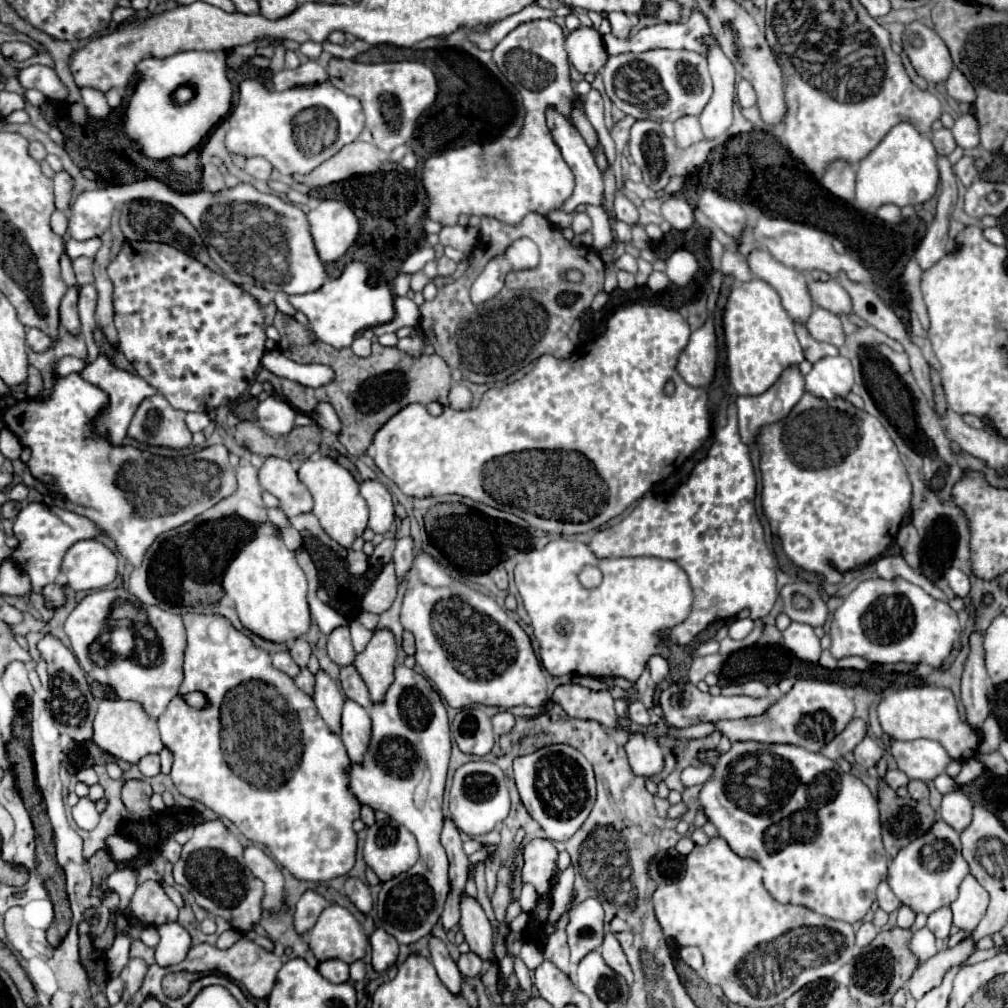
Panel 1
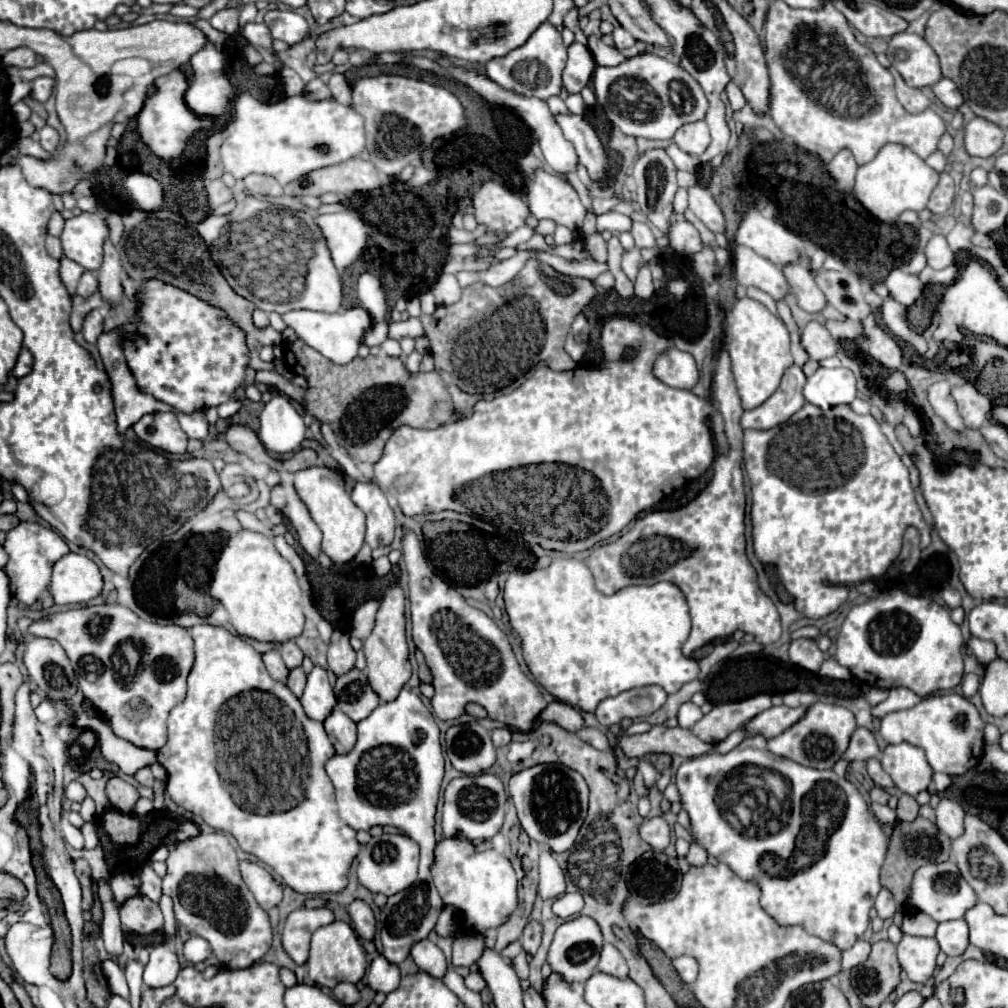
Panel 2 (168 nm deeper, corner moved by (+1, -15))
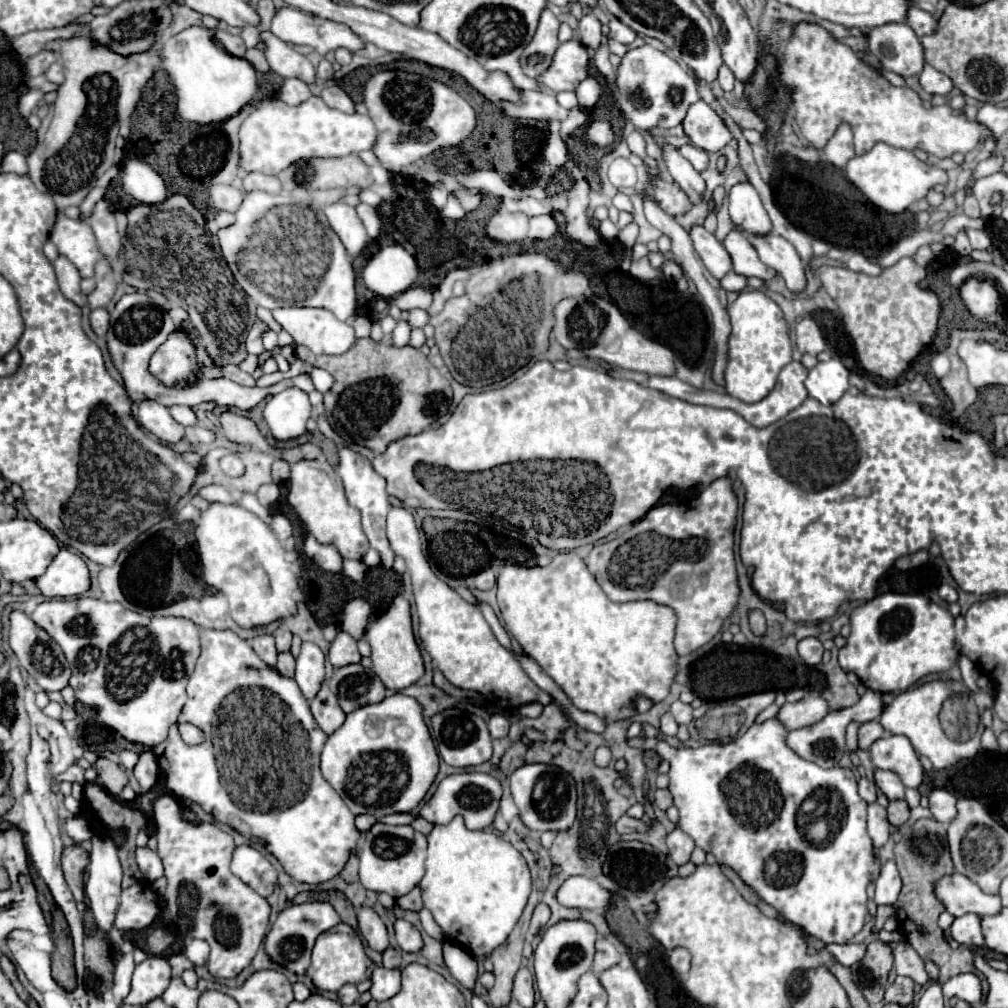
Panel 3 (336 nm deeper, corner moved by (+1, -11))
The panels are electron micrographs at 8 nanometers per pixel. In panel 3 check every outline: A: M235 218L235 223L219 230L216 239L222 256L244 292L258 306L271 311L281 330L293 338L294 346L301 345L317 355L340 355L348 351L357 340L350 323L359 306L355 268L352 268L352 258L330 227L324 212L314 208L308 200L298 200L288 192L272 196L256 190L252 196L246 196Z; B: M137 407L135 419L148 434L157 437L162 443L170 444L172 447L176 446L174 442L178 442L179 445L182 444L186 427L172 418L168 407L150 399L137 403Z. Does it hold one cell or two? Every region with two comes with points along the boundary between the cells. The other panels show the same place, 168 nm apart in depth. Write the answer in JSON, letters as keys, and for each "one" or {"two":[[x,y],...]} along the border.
{"A":{"two":[[271,311],[276,307],[287,305],[324,307],[329,309],[341,321],[349,322]]},"B":"one"}

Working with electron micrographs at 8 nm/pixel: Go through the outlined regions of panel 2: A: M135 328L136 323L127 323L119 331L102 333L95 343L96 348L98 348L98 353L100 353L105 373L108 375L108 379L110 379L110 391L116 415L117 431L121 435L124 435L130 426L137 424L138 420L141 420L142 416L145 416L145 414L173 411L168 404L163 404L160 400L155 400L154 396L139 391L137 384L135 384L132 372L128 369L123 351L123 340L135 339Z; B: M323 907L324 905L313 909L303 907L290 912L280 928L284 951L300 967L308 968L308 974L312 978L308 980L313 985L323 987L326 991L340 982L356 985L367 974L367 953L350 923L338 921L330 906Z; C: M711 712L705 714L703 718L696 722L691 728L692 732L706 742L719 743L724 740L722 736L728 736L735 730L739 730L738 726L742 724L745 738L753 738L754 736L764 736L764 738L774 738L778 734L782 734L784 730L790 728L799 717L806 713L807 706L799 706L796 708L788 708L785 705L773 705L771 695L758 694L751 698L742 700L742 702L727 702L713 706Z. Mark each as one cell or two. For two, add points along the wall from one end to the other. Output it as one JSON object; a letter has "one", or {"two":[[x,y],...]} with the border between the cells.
{"A":"one","B":{"two":[[336,918],[330,923],[321,925],[311,935],[304,966]]},"C":{"two":[[772,706],[763,709],[742,724]]}}

